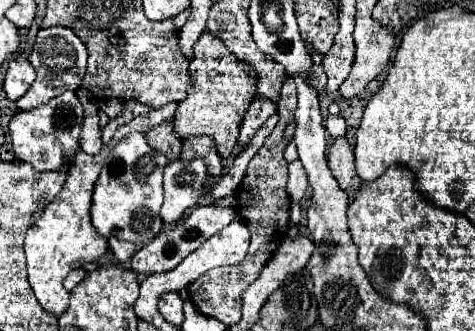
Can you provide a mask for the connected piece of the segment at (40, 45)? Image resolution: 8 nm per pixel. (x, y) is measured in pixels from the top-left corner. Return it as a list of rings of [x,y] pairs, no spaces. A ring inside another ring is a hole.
[[[68,27],[40,29],[36,35],[32,53],[30,53],[30,63],[34,65],[38,77],[32,83],[32,87],[24,93],[24,97],[20,97],[16,101],[18,109],[34,109],[36,105],[46,103],[64,91],[80,89],[82,77],[86,73],[86,59],[88,59],[88,51],[86,51],[84,43],[74,35],[72,29],[68,29]]]

